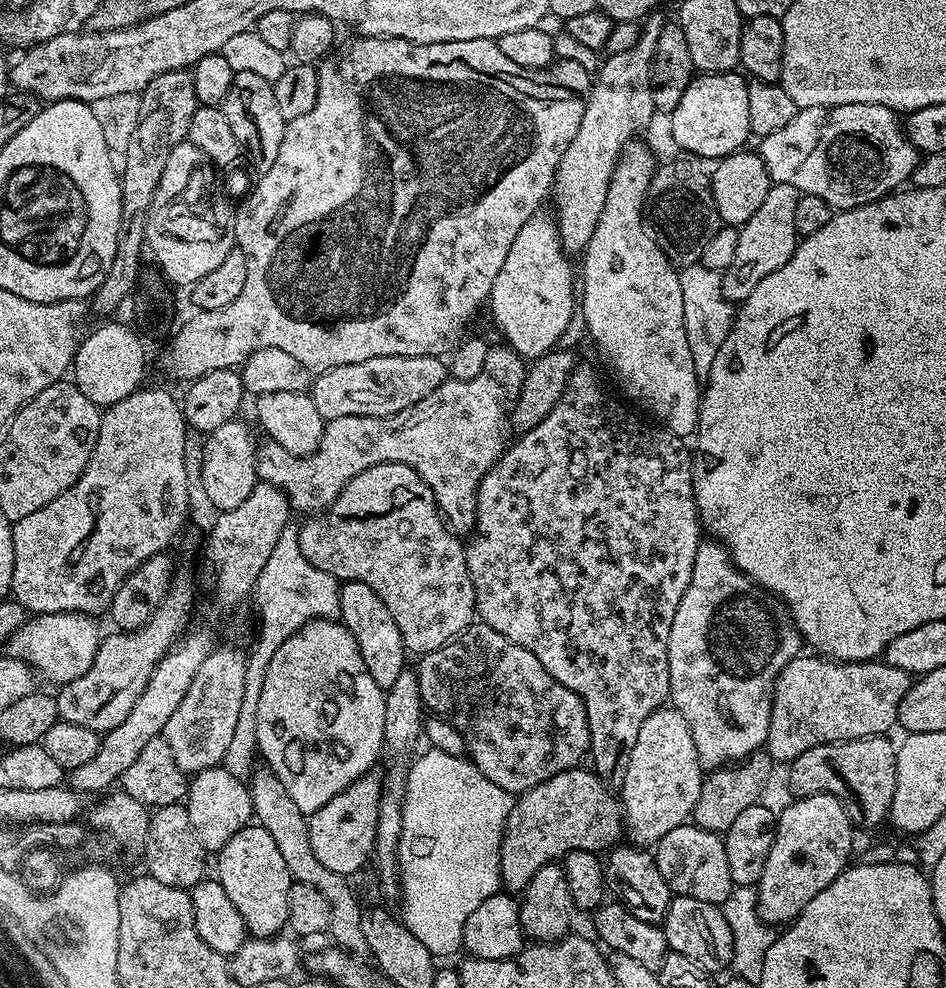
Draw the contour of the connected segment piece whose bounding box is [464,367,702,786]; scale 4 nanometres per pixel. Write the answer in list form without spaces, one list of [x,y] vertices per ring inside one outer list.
[[[577,367],[568,379],[568,386],[556,403],[556,408],[550,410],[542,422],[527,429],[521,435],[524,437],[516,445],[513,443],[482,478],[480,489],[476,492],[476,527],[470,536],[472,541],[467,541],[464,550],[470,582],[474,586],[477,617],[486,626],[498,630],[498,634],[510,638],[510,642],[530,650],[530,654],[542,662],[542,666],[555,680],[582,698],[590,730],[590,768],[609,786],[623,785],[626,766],[630,766],[630,750],[634,750],[634,742],[638,742],[638,730],[642,730],[642,722],[646,722],[650,714],[665,707],[669,699],[670,626],[674,626],[674,614],[678,610],[678,602],[682,602],[682,594],[686,594],[686,586],[694,570],[696,551],[702,542],[700,511],[696,509],[696,495],[692,485],[694,460],[691,455],[688,457],[688,448],[684,445],[687,443],[673,432],[667,432],[655,423],[647,423],[643,424],[634,413],[627,412],[596,381],[590,369]]]

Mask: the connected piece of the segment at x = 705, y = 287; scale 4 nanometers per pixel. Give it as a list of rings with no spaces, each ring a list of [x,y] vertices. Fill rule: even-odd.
[[[691,264],[679,269],[682,282],[682,318],[686,326],[686,342],[690,342],[690,354],[694,358],[694,370],[697,376],[707,378],[714,358],[726,342],[734,319],[733,301],[722,294],[721,273],[710,270],[705,264]]]

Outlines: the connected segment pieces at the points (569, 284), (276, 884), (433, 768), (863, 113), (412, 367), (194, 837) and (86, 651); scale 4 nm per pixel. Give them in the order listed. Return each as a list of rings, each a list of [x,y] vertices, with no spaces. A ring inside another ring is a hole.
[[[537,214],[523,224],[498,272],[488,308],[509,347],[526,360],[551,351],[574,314],[574,272],[551,217]]]
[[[253,822],[238,830],[238,834],[220,848],[215,860],[215,879],[219,880],[222,890],[226,890],[230,902],[238,906],[247,935],[274,936],[283,933],[288,922],[288,895],[294,881],[290,870],[286,870],[286,861],[282,859],[274,838]]]
[[[435,750],[427,751],[424,753],[421,751],[411,761],[408,770],[408,781],[404,787],[402,834],[400,835],[400,850],[398,853],[398,888],[399,891],[404,891],[404,916],[402,915],[402,923],[408,927],[410,934],[414,934],[414,938],[418,938],[418,942],[422,942],[422,946],[426,946],[426,950],[432,952],[433,957],[441,958],[440,956],[448,956],[455,948],[459,949],[461,947],[466,918],[470,918],[470,914],[474,914],[474,910],[478,910],[478,906],[482,906],[482,902],[486,902],[486,898],[495,896],[497,892],[501,891],[500,847],[504,837],[504,827],[514,803],[514,796],[513,793],[502,790],[502,786],[494,786],[494,782],[490,782],[490,778],[483,776],[474,767],[471,759]]]
[[[843,104],[833,108],[814,106],[801,108],[794,122],[774,130],[774,134],[759,141],[758,151],[773,184],[789,184],[805,196],[817,196],[834,210],[857,208],[875,200],[881,200],[907,185],[912,171],[922,156],[904,133],[901,117],[892,108],[881,104]]]
[[[383,356],[350,366],[334,366],[312,381],[310,395],[325,422],[339,416],[393,416],[426,394],[434,394],[446,379],[446,364],[439,356]]]
[[[183,803],[171,804],[155,809],[151,813],[152,824],[148,828],[148,837],[142,846],[142,861],[147,875],[158,878],[158,882],[166,882],[166,886],[174,886],[190,890],[199,880],[205,879],[204,859],[206,853],[202,842],[198,842],[198,834],[194,834],[194,826],[190,826],[190,814]]]
[[[45,612],[25,619],[23,626],[8,639],[7,655],[20,660],[44,675],[53,686],[68,684],[74,678],[86,674],[90,670],[90,662],[94,662],[94,654],[98,654],[98,646],[102,639],[102,631],[93,617],[83,612]]]

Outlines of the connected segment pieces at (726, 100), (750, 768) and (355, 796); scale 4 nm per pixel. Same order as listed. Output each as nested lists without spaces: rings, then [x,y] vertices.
[[[739,71],[714,72],[700,74],[692,79],[690,86],[686,86],[686,94],[682,94],[682,102],[670,114],[672,120],[672,140],[681,148],[681,153],[691,154],[696,158],[703,158],[708,162],[715,162],[729,156],[731,152],[739,152],[750,140],[750,105],[746,99],[748,80]]]
[[[767,751],[752,752],[744,759],[735,761],[723,768],[709,771],[704,778],[704,785],[698,794],[698,802],[694,806],[690,820],[702,830],[725,833],[738,819],[742,810],[754,806],[761,799],[764,787],[772,776],[774,761]]]
[[[371,770],[309,815],[311,848],[318,860],[333,872],[352,876],[367,860],[369,863],[375,851],[382,788],[383,777],[377,771]]]

